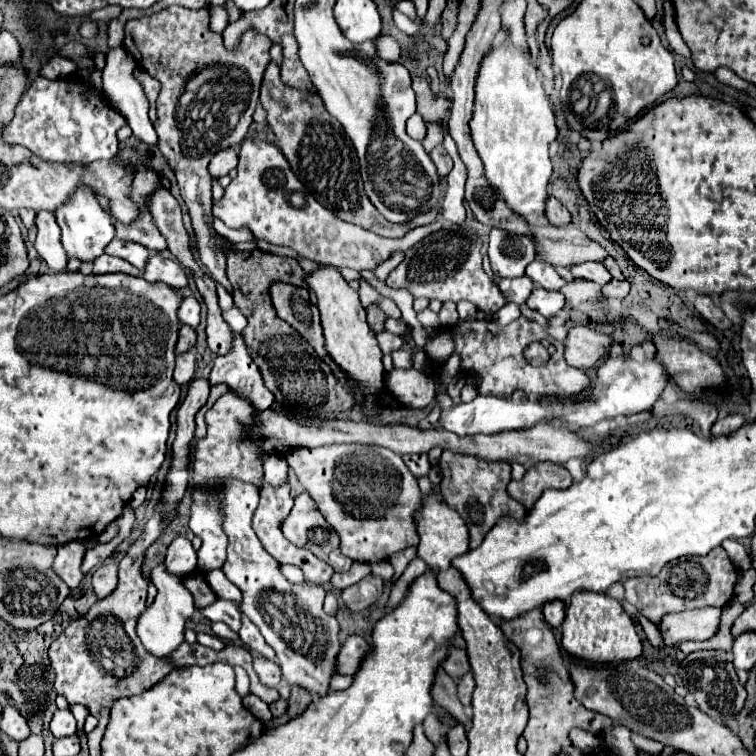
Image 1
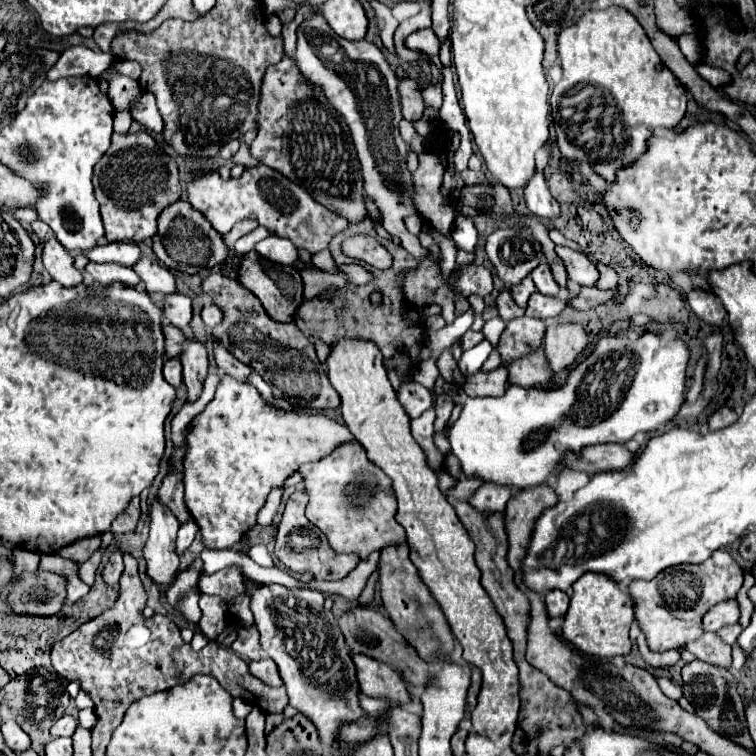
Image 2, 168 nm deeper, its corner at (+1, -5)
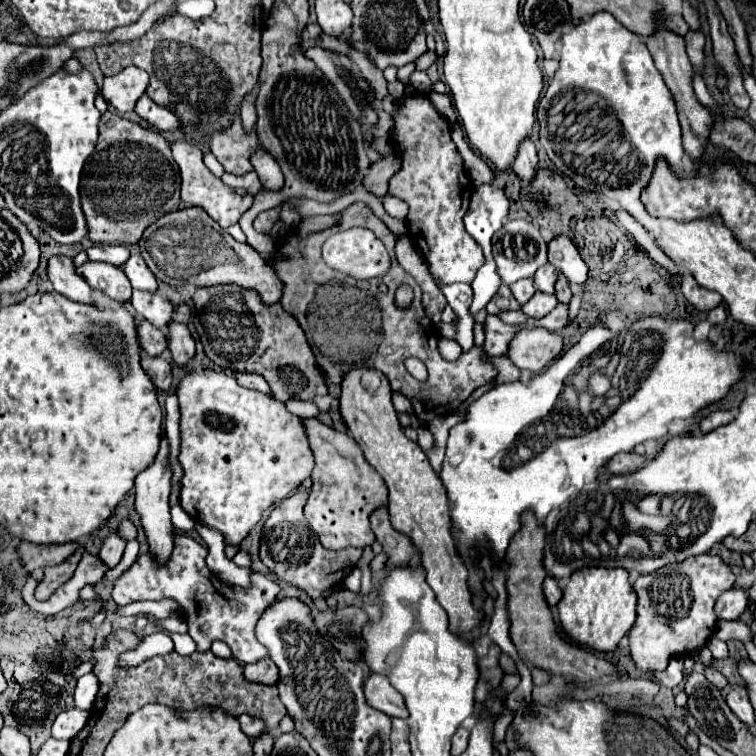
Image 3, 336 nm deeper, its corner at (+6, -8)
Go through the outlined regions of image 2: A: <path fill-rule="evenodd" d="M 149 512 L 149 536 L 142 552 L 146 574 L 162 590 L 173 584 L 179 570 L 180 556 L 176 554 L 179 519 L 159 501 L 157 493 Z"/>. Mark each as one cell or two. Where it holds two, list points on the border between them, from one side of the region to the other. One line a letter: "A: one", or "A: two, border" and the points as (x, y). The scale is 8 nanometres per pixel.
A: one

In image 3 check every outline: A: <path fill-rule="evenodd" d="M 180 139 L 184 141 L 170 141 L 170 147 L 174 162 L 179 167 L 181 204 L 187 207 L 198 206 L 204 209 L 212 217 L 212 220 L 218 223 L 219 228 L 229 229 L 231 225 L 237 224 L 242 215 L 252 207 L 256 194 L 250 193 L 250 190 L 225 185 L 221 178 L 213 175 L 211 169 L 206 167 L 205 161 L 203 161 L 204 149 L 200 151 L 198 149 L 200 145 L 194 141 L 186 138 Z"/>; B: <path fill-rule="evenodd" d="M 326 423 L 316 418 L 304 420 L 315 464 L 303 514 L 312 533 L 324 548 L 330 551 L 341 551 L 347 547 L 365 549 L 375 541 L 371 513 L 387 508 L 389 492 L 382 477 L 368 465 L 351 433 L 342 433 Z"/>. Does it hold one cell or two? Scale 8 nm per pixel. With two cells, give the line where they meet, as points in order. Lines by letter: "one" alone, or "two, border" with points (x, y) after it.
A: one
B: one

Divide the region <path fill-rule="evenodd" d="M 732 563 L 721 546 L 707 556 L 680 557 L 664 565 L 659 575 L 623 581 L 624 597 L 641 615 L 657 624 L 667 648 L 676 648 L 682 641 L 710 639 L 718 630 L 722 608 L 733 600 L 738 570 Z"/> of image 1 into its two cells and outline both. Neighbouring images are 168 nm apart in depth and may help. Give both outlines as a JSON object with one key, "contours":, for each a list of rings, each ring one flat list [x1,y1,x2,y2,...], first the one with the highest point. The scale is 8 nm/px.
{"contours":[[[718,546,707,556,685,556,669,561,659,575,631,577,623,581,625,599,641,615,658,624,664,615,704,607,724,608,733,600,738,570,724,547]],[[704,607,668,613,657,624,667,648,676,648,682,641,705,640,715,635,722,608]]]}

